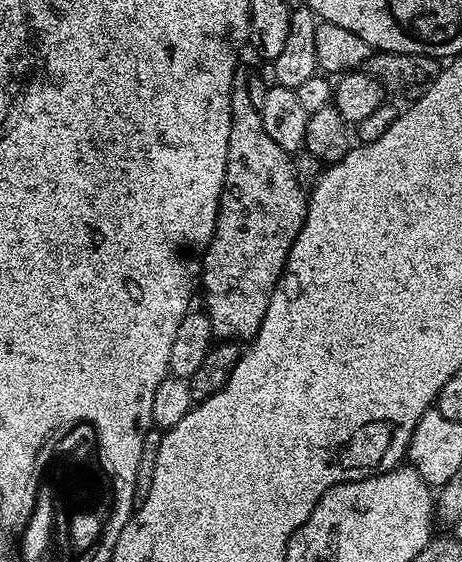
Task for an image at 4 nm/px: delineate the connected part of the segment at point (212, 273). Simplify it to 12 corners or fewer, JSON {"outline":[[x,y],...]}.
{"outline":[[232,83],[226,178],[202,261],[220,342],[258,334],[308,213]]}

